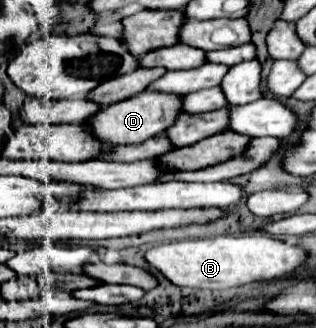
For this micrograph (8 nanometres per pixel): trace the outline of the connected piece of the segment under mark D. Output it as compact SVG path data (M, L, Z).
M148 89L142 95L136 95L134 99L126 99L122 103L114 103L110 107L100 109L92 117L92 131L98 139L106 139L106 143L136 145L136 143L144 143L154 135L162 135L168 127L174 125L180 113L182 113L182 95Z

